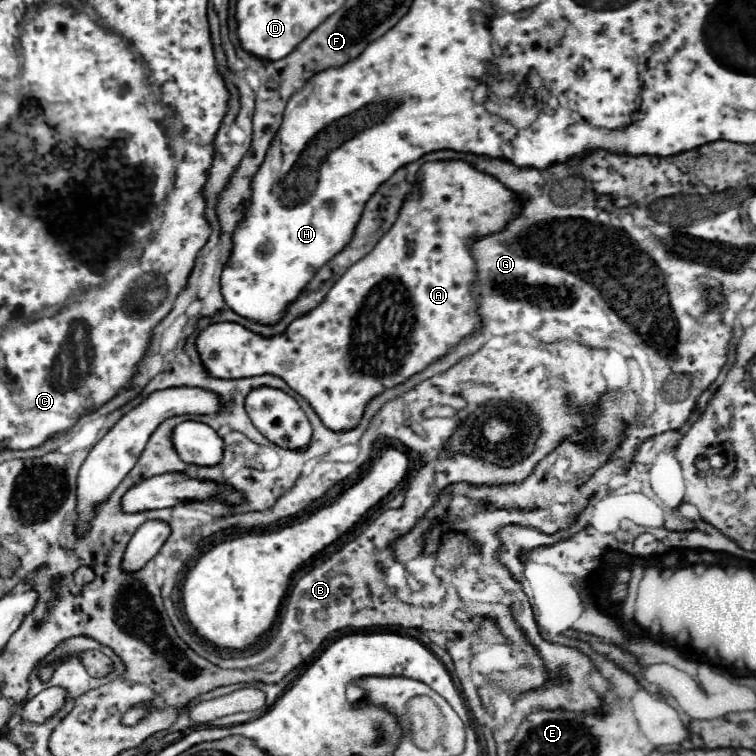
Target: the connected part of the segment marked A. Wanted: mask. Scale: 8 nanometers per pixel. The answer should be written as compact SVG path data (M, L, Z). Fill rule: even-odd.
M465 160L425 162L421 172L423 192L415 190L403 200L397 222L377 242L373 252L353 264L329 290L327 298L307 316L291 322L283 336L263 338L231 322L211 324L205 328L197 338L197 350L207 372L217 378L247 378L259 374L281 376L311 404L327 428L343 432L359 426L363 412L373 398L407 382L429 364L447 356L455 344L479 332L483 318L477 316L479 300L471 292L477 280L471 244L479 240L479 236L501 232L503 224L519 212L515 192Z

